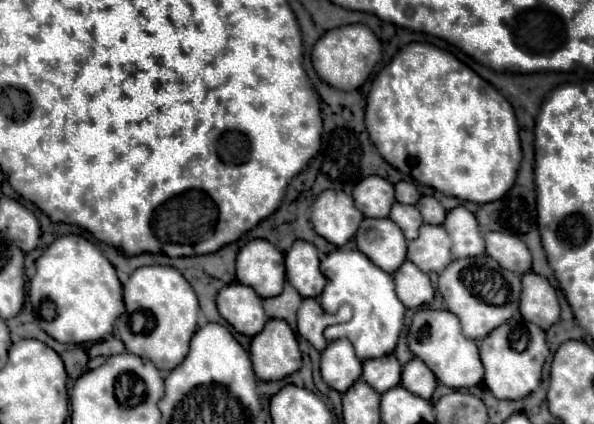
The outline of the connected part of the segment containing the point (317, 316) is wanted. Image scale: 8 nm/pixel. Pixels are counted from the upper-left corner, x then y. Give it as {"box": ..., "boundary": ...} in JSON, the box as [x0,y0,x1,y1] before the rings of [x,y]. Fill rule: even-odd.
{"box":[297,299,336,351],"boundary":[[[304,299],[302,301],[297,312],[297,334],[304,337],[318,351],[324,351],[324,347],[328,345],[328,341],[324,339],[324,329],[334,323],[336,323],[336,317],[328,315],[320,307],[318,299]]]}

